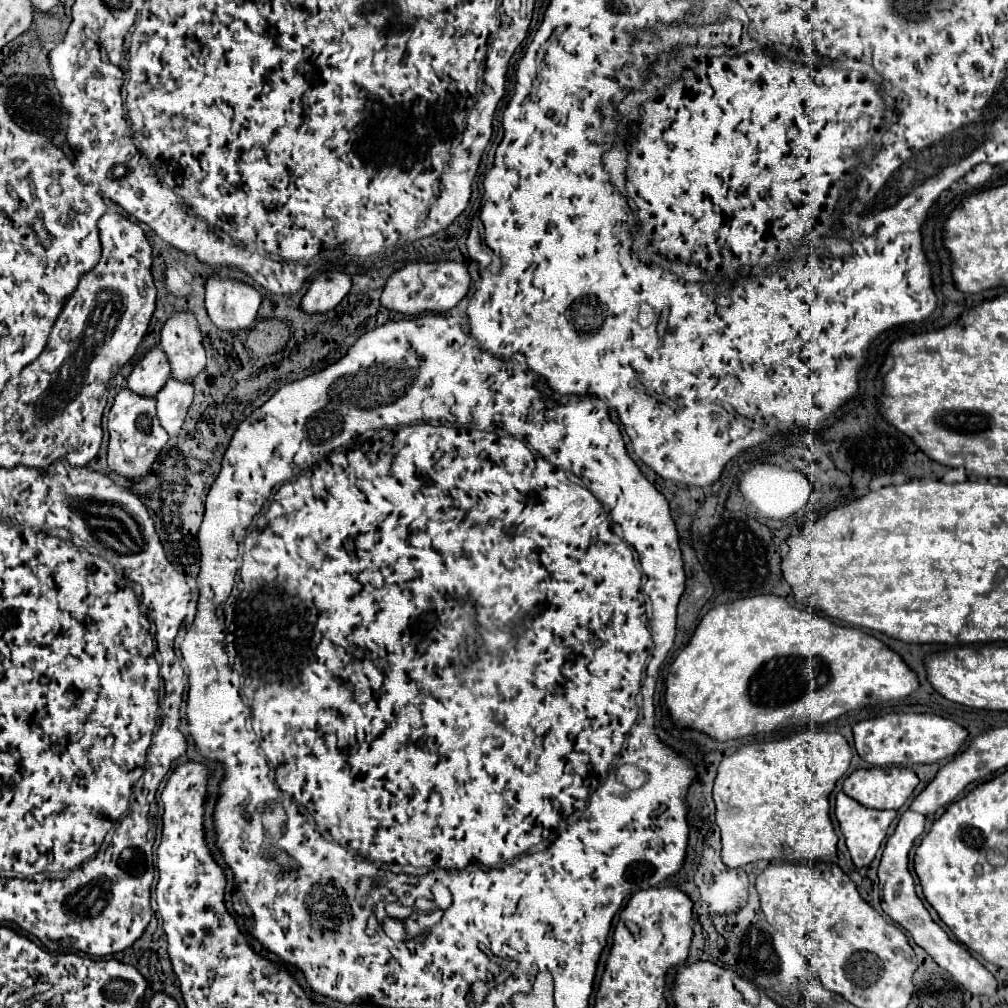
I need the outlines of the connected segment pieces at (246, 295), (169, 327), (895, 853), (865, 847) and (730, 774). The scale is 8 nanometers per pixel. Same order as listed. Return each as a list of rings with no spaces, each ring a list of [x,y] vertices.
[[[209,278],[205,284],[205,306],[219,330],[235,332],[253,326],[259,304],[261,294],[243,282]]]
[[[181,312],[169,318],[161,330],[161,348],[167,354],[173,378],[193,384],[195,376],[203,372],[207,356],[201,344],[201,332],[193,314]]]
[[[907,810],[899,818],[895,834],[887,840],[887,846],[885,846],[881,864],[879,864],[879,886],[881,886],[881,892],[883,892],[883,896],[881,896],[881,908],[883,908],[883,912],[893,922],[901,924],[913,936],[913,940],[917,942],[917,946],[923,946],[923,950],[945,972],[949,972],[955,982],[959,982],[963,988],[967,988],[975,996],[995,996],[997,994],[997,980],[995,980],[995,976],[977,958],[973,958],[963,944],[953,942],[949,938],[949,934],[939,924],[933,922],[933,918],[925,910],[923,902],[915,894],[913,876],[909,874],[907,866],[909,866],[909,850],[911,850],[915,838],[919,838],[923,834],[923,828],[925,828],[925,816]]]
[[[837,794],[835,816],[857,868],[869,866],[887,834],[889,824],[895,820],[895,810],[871,810],[855,802],[847,794]]]
[[[809,729],[783,740],[747,744],[719,764],[713,786],[713,800],[717,806],[715,822],[721,828],[723,852],[721,860],[729,868],[739,868],[757,860],[816,861],[837,852],[837,834],[829,818],[829,794],[839,778],[845,776],[851,762],[851,748],[841,734]]]

